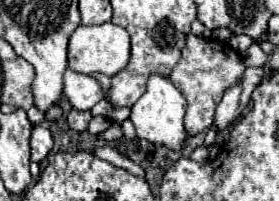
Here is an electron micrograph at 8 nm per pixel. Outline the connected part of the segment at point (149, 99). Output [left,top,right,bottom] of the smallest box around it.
[130,75,188,151]

